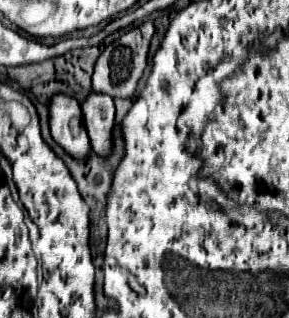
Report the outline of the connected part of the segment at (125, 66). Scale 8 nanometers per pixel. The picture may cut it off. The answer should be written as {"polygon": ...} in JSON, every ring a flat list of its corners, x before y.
{"polygon":[[145,21,143,25,131,29,129,33,121,35,117,41,105,47,101,57,95,63,95,73,93,73,93,91,105,93,113,99,129,99,137,91,137,83,143,77,143,71,147,67,147,55,149,55,149,43,155,33,155,27,151,21]]}

